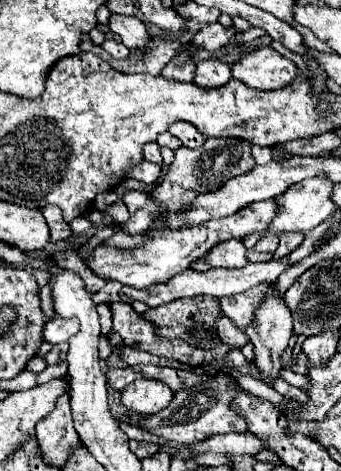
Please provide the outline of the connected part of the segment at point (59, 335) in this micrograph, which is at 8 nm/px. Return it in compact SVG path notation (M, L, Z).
M57 316L55 320L49 320L47 326L43 328L43 340L51 344L61 344L67 342L71 336L75 336L77 332L79 332L79 320Z

